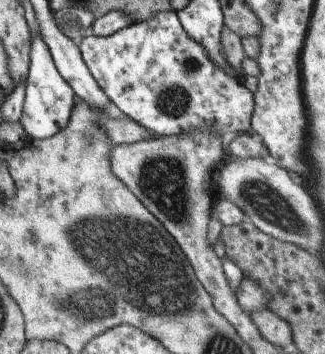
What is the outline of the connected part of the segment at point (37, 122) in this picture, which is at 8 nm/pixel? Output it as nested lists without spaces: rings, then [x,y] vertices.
[[[39,27],[35,28],[33,44],[31,44],[25,99],[20,117],[23,130],[27,134],[26,138],[45,140],[45,138],[51,138],[53,134],[67,128],[75,108],[74,97],[73,88],[63,80],[63,76],[59,74],[59,70],[57,70],[55,62],[53,62],[49,46],[45,44],[45,40],[41,36],[41,30],[39,30]]]

